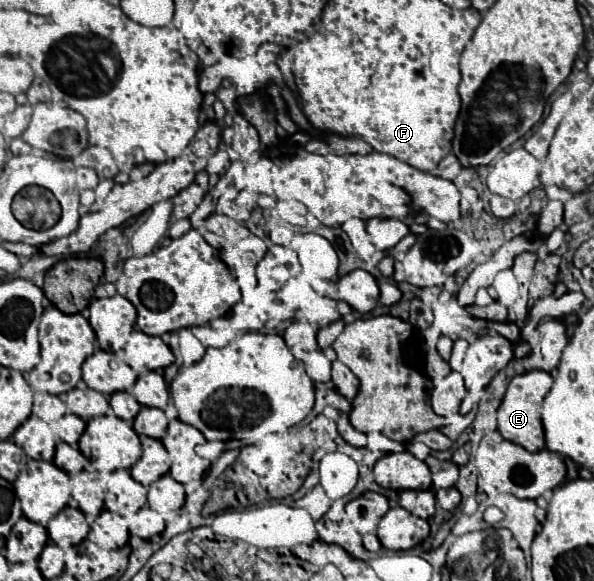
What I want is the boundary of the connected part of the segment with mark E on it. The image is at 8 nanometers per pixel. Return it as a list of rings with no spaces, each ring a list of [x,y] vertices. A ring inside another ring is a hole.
[[[528,371],[524,375],[516,375],[508,383],[508,391],[498,407],[498,431],[504,439],[522,445],[528,451],[542,451],[544,449],[544,431],[540,419],[540,405],[550,391],[554,379],[546,371]]]

